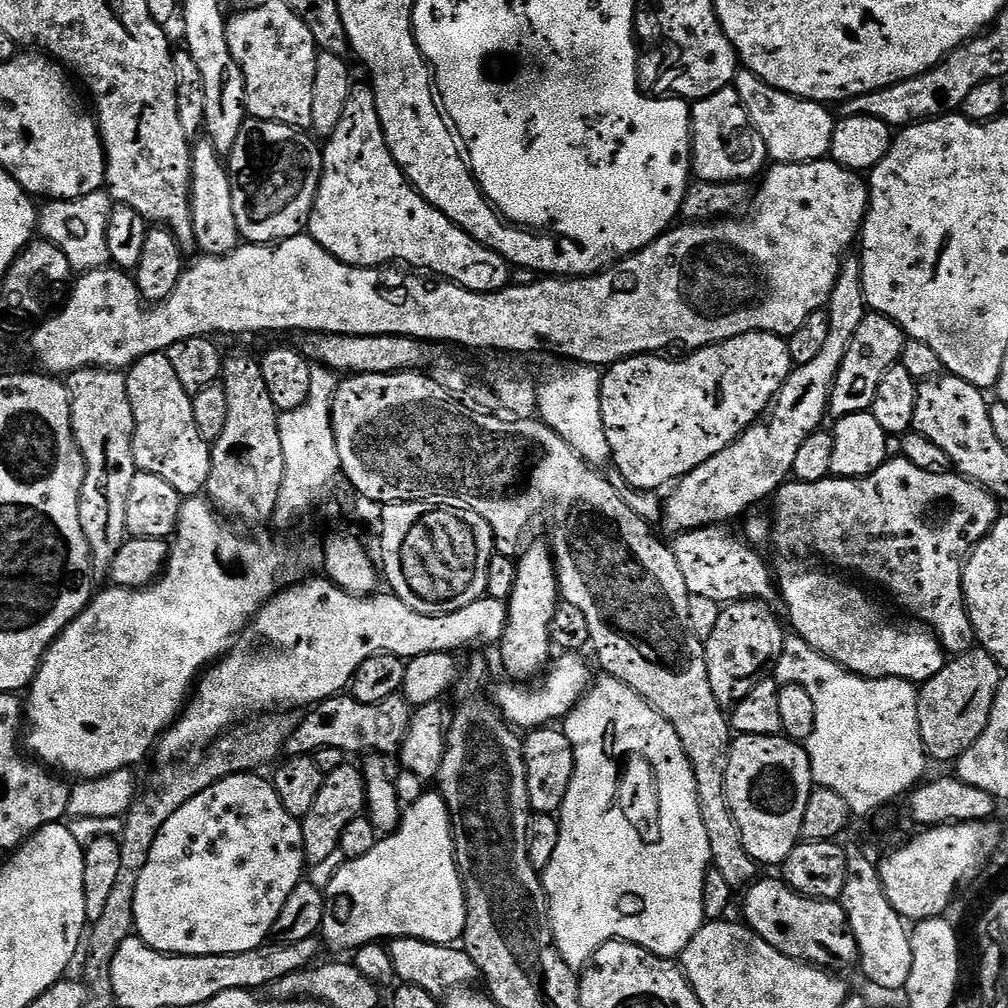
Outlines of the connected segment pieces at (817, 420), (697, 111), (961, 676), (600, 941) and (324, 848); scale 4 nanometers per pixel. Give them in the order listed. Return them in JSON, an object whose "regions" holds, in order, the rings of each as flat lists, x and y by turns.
{"regions":[[[856,258,845,259,840,265,840,277,838,282,834,282,834,290,830,294,826,305,826,311,830,318,830,331,826,338,826,343,822,351,812,359,811,362,795,365,792,373,786,378,786,382,781,386,780,393,776,399,768,406,768,411,760,417,756,423,749,426,740,436,740,439,726,446,722,454,714,454,702,466,698,466,690,474,683,476,679,482,671,489,672,492,662,504,662,525,671,534,690,532,700,528,711,528,713,526,724,526,735,516,740,516,743,512,751,513,755,504,760,504,764,499,775,497,783,484,792,476,794,457,798,454,802,442,810,438,810,434,821,431,824,416,829,415,828,399,834,386,834,378,842,366,842,358,846,358,846,350,850,342,854,342,854,334,858,334,858,326,862,326,866,315,866,305,864,302,864,287,860,281,860,262]],[[735,87,718,90,710,98,702,98,691,105,692,110,692,170,697,181,706,184,731,184,733,182,751,181,751,176,759,177,765,171,770,157,762,134,754,130,750,114,736,92]],[[976,646,970,652,953,655,945,663,944,668,938,670,938,674,934,674,934,678,927,680,919,689,918,722,920,723,920,733,924,749,933,761,955,762,959,760,961,754,970,750,970,746,974,746,974,742,978,742,978,738,987,732,988,722,993,719,994,709,997,707,998,697,1001,695,999,693,1000,675,1002,675,1002,669,996,663,996,659,983,648]],[[607,674,601,677,601,680,599,677,589,687,580,703,575,704,562,721,562,730,574,750,576,761,574,774,570,778,570,790,566,790,566,798,558,813,558,847,554,850,554,858,550,858,550,866,546,866,542,874,544,893,548,896,548,923,552,925,556,949,560,951,565,962,577,970,583,969,594,953,611,940,625,940,645,948,647,952,653,952,656,956,679,957,680,953,686,950,690,938,694,938,694,934,698,934,698,930,706,922,702,910,702,886,712,864,710,842,706,838,706,826,702,826,702,810,698,806,694,770,682,750,682,742,674,726,670,726,670,722,666,722,666,718,662,718,662,714,650,707,637,692,630,690,630,686]],[[346,762,338,766,338,770,330,770,326,773,322,790,318,790,318,798,314,798,314,806,310,806,310,814,306,814,301,820,307,865,314,866,339,849,342,831,345,830,348,822,354,822,354,818,365,815,366,803,364,774,357,765,355,768,352,762]]]}

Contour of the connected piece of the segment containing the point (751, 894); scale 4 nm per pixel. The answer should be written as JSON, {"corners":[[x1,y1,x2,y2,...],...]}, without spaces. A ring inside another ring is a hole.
{"corners":[[780,878,757,879,748,885,743,896,743,923,782,954,825,970,848,968,852,963,852,966,857,963,858,946,846,912,839,902,800,896]]}

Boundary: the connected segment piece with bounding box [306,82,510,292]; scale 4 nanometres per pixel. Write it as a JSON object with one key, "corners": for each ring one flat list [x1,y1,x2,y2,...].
{"corners":[[360,82,353,83,350,90,350,98,346,98,346,110,342,110,342,119,338,121,338,127,334,130,332,136,327,137,326,143,322,148,324,154,324,173,320,179,318,186,318,194,316,201,312,207,312,213,308,219,307,235,314,237,324,249,328,251,334,258,338,258,342,262,352,264,356,268,375,268,377,266,388,266,391,260,405,260,408,264,417,264,417,269,428,270,424,268,433,268,437,277,451,280,453,284,462,286,471,292,500,292,510,284,510,265,504,257,499,256,492,248,486,247,484,244,478,243,470,234,466,234,458,225,450,218,446,218,438,209,431,204,425,196,421,196,411,182,404,177,404,172,398,166,398,162,394,162,394,154,390,154,390,146,386,146,386,134,382,134,382,122,378,118,378,102,374,98,374,90,371,83]]}

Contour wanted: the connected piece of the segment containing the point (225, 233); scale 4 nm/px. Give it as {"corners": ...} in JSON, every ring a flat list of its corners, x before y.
{"corners":[[206,138,197,139,192,150,192,221,196,246,203,255,225,256,241,247,228,170,222,154]]}

